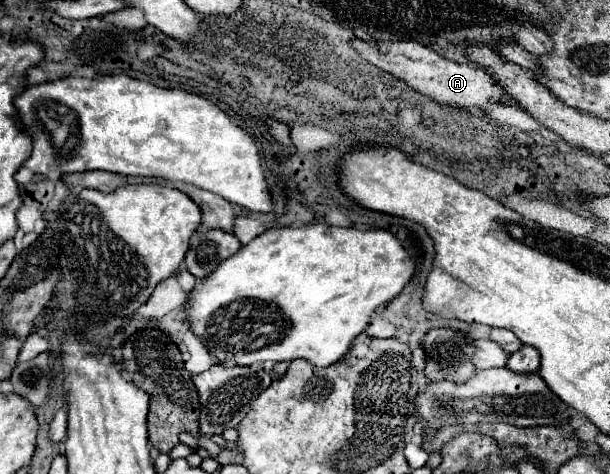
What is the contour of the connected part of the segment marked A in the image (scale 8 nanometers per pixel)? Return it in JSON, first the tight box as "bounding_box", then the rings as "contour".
{"bounding_box":[351,39,513,111],"contour":[[[351,39],[351,47],[363,55],[363,59],[367,59],[369,63],[373,63],[375,67],[403,79],[407,85],[411,85],[413,89],[417,89],[419,93],[433,97],[439,103],[447,103],[453,107],[461,107],[461,109],[471,109],[471,111],[483,111],[485,103],[493,103],[493,101],[509,101],[513,105],[513,101],[507,97],[507,93],[493,83],[493,79],[479,67],[471,65],[471,63],[455,63],[449,61],[441,55],[437,55],[435,51],[431,51],[431,47],[425,47],[423,43],[415,43],[415,41],[363,41],[363,39]]]}

